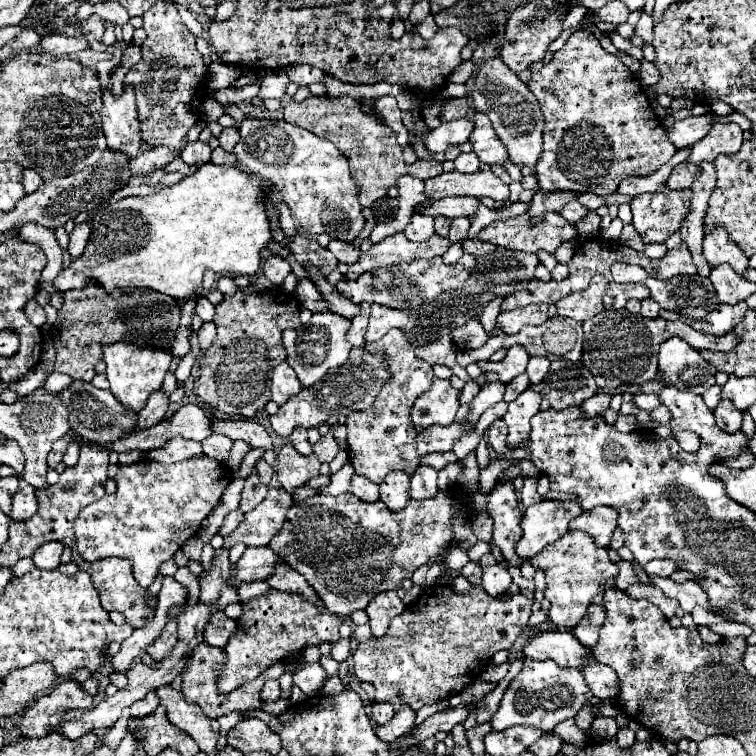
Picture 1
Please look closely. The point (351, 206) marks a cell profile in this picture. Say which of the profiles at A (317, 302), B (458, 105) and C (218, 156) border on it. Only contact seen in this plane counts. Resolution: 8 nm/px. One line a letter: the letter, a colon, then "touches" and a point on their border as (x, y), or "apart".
A: apart
B: apart
C: touches (235, 157)

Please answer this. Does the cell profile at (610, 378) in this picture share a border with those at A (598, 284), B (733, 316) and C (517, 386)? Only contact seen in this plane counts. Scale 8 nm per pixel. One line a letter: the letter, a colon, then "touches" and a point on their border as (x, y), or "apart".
A: touches (594, 316)
B: touches (707, 333)
C: apart

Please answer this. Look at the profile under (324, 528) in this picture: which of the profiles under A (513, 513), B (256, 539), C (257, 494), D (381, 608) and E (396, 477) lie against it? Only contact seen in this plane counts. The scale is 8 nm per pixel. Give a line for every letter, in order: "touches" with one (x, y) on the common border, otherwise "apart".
A: touches (487, 502)
B: touches (283, 524)
C: apart
D: touches (378, 595)
E: touches (394, 510)

